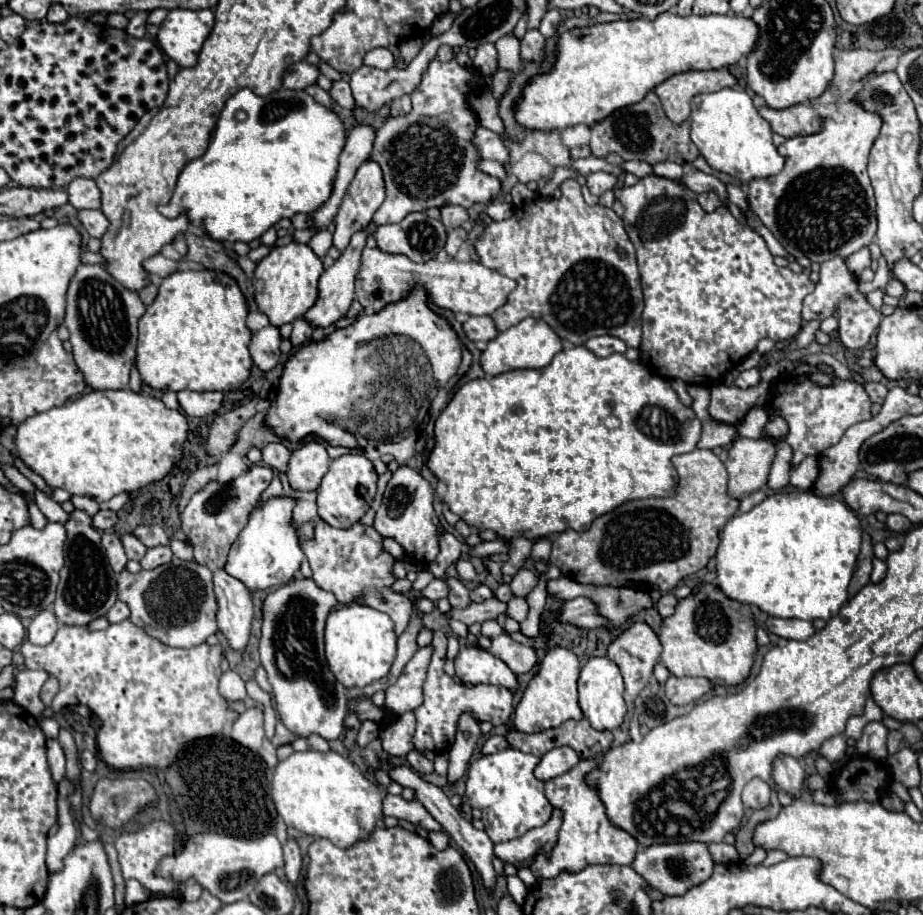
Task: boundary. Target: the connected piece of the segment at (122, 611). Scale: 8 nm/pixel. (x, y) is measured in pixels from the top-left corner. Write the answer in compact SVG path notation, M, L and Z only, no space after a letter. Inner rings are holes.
M116 601L116 603L114 603L114 607L108 611L106 619L108 619L110 623L118 623L118 621L124 621L124 619L128 619L128 615L130 615L128 607L126 607L122 601Z

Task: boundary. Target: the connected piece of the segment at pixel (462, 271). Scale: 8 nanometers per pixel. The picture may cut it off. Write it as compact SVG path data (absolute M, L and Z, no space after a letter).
M364 247L360 259L360 271L356 275L356 299L362 303L366 313L376 313L384 305L400 301L414 285L422 285L438 307L450 309L454 313L468 313L468 315L490 315L494 309L506 303L506 297L518 287L518 283L510 277L500 275L494 269L484 267L476 261L458 261L448 259L444 263L430 259L426 263L414 263L404 255L390 255L376 249Z

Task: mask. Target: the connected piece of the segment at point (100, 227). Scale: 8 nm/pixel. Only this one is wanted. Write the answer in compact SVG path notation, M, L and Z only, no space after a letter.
M82 209L82 211L76 213L76 217L78 217L78 221L84 225L84 229L86 229L92 237L98 237L98 239L104 235L104 231L106 231L108 225L110 225L102 211Z

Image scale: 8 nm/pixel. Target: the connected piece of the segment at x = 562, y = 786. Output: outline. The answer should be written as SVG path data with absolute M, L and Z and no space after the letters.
M602 755L582 759L568 773L546 781L546 799L552 807L562 811L562 827L558 831L558 841L554 849L550 849L550 853L538 853L538 857L532 861L530 869L536 877L550 879L556 877L560 871L580 871L592 863L630 865L634 861L634 855L640 849L638 841L634 841L634 837L630 837L630 833L626 833L624 829L610 825L610 819L606 817L606 807L598 797L598 789L586 785L586 773L590 773L590 769L598 765L598 761L602 761Z

